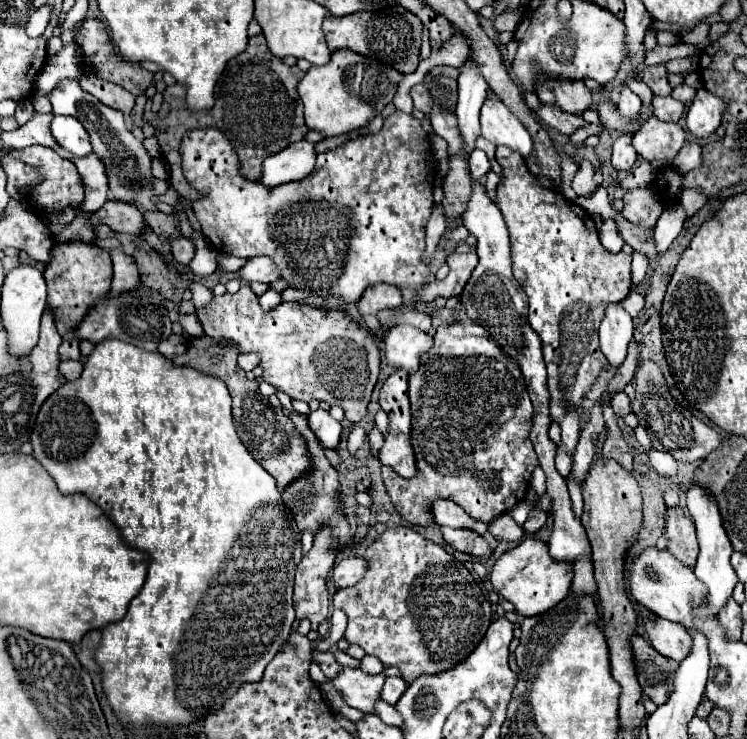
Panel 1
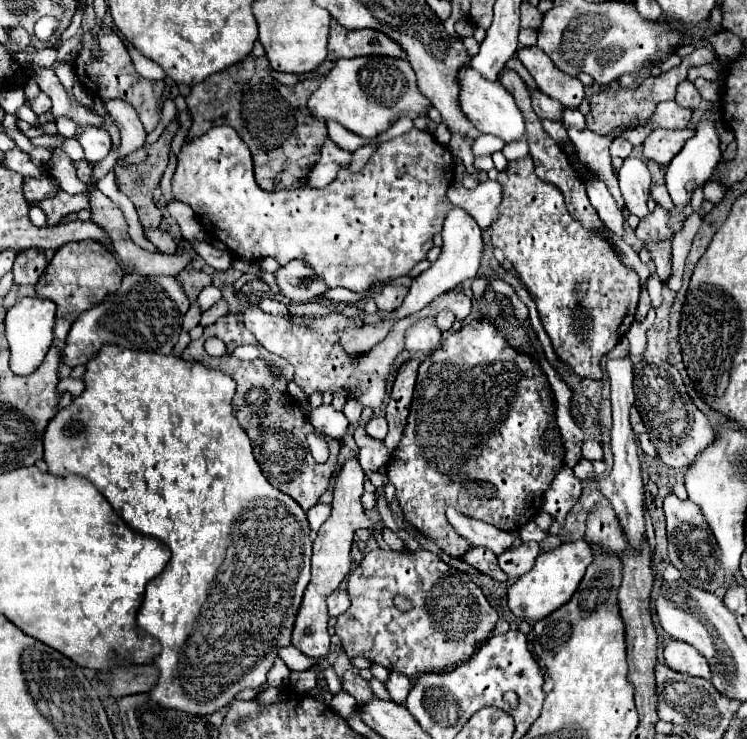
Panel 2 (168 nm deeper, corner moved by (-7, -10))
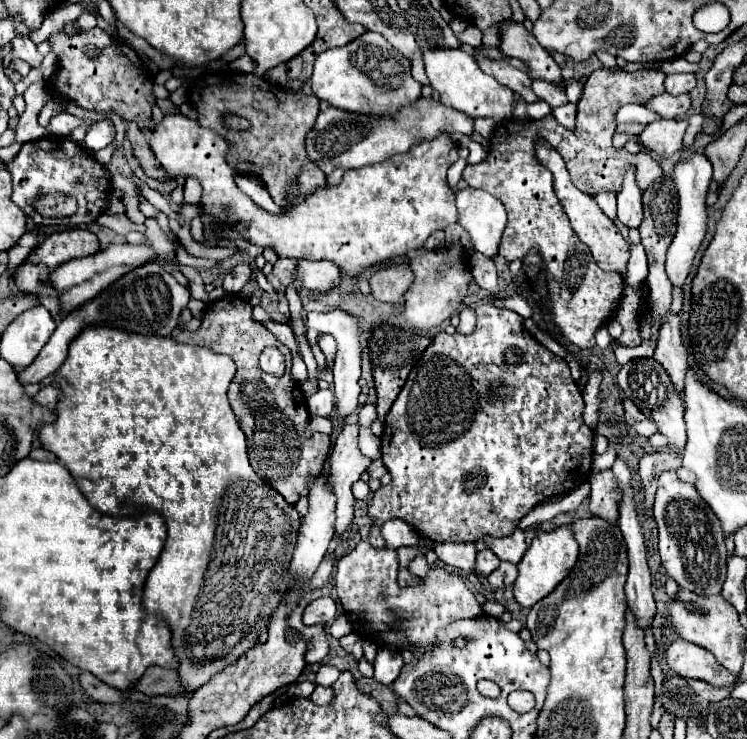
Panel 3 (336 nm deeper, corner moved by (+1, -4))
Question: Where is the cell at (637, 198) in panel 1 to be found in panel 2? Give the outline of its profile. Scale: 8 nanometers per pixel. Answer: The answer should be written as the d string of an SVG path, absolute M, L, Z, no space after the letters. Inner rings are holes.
M657 205L653 213L641 219L635 233L643 243L657 243L657 241L673 239L673 231L669 229L669 219L671 219L671 213Z

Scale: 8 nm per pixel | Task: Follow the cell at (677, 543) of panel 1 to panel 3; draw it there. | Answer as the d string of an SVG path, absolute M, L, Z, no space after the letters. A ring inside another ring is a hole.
M675 471L661 473L655 493L653 517L659 529L659 555L667 575L673 577L683 589L701 595L719 593L727 575L727 551L723 531L719 519L713 515L709 505L701 501L695 487L689 483L681 483Z

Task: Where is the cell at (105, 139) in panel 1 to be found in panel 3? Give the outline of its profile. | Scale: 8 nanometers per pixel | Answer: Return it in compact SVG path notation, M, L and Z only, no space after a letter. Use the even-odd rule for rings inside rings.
M15 17L15 23L17 23L17 39L13 39L13 43L11 43L13 47L11 47L9 55L5 57L5 63L9 63L13 57L19 57L25 63L29 63L33 69L39 69L43 63L43 55L37 51L37 45L27 37L29 29L25 27L25 23L17 17Z

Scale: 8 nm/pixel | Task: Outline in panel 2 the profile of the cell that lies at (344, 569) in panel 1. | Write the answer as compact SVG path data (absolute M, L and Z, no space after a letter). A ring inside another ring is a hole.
M337 589L333 595L329 595L329 599L327 599L329 617L335 617L337 619L347 609L349 609L349 597L347 597L347 591L345 589Z

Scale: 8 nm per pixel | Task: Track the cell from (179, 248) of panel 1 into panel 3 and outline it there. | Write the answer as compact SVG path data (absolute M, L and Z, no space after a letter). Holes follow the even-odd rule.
M125 213L123 215L99 215L97 223L113 229L119 235L127 235L131 231L141 231L141 233L145 231L145 225L135 225Z

